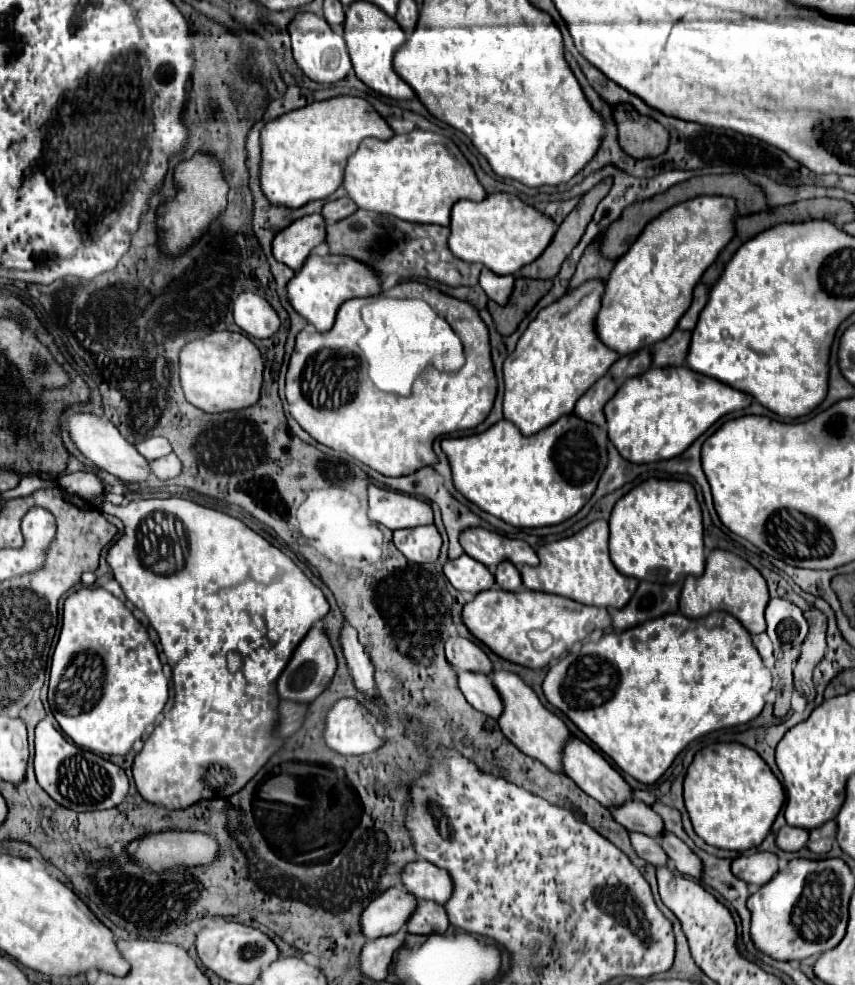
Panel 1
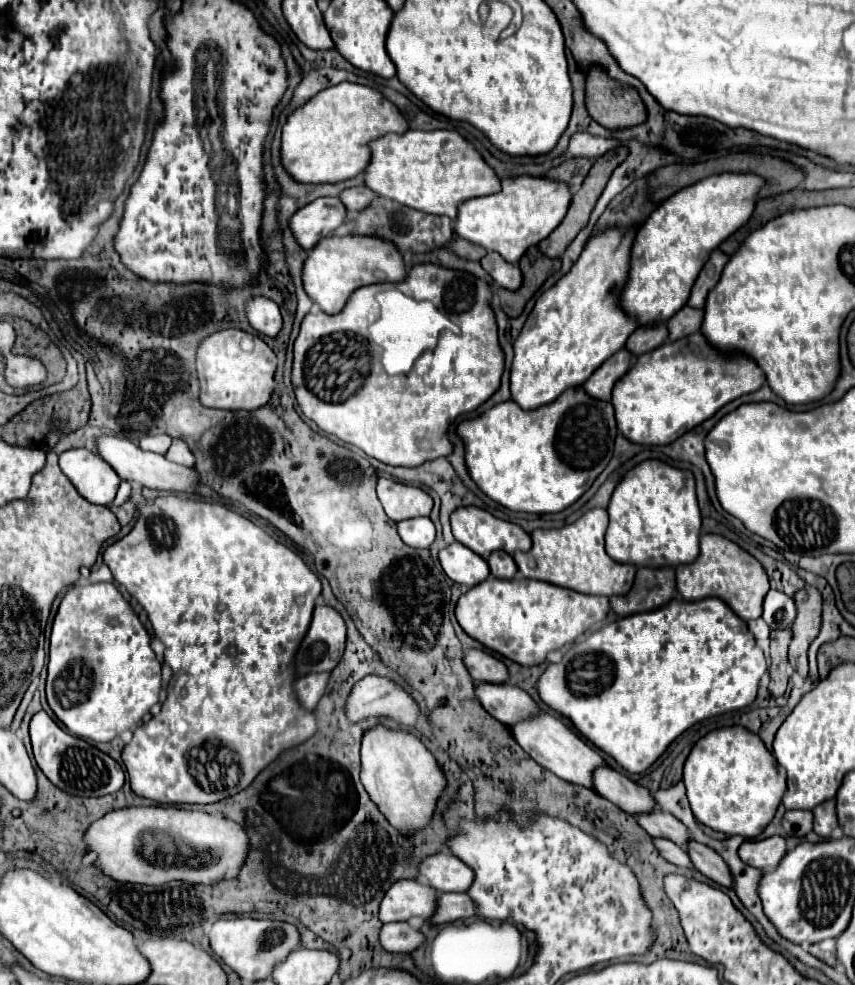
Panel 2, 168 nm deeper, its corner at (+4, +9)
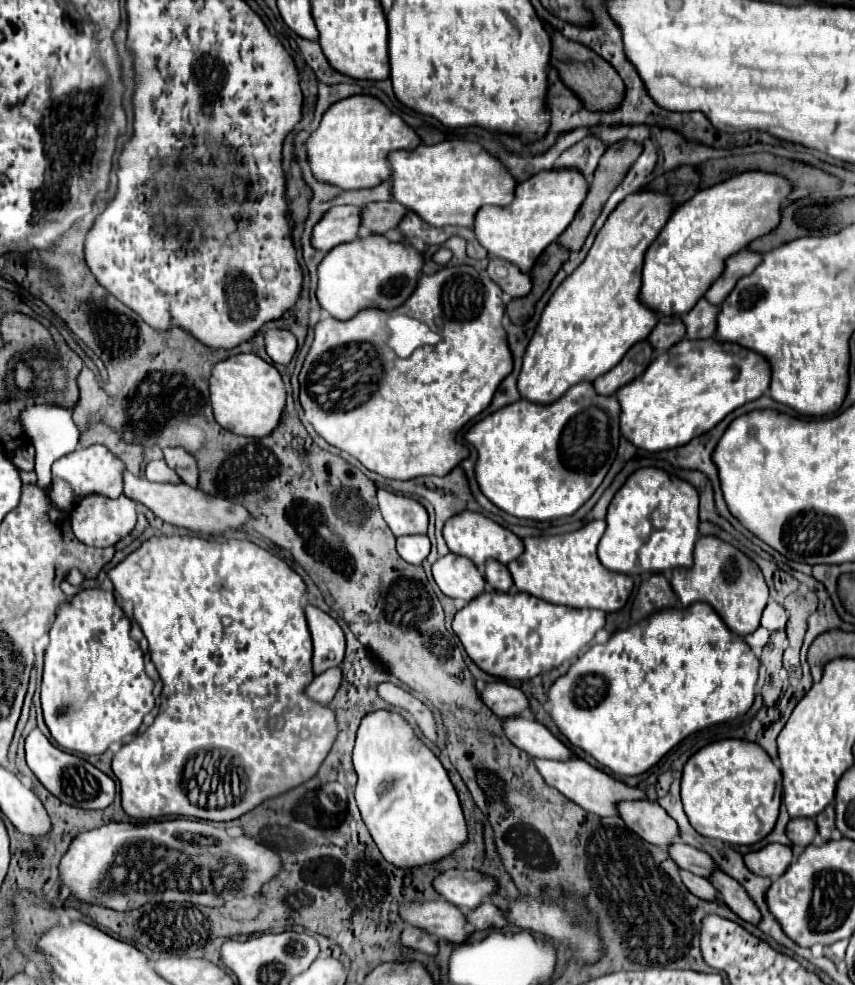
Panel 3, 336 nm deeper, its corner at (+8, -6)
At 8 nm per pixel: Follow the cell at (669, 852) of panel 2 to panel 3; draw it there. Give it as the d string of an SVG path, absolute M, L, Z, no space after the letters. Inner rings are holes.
M681 871L681 879L685 883L685 887L697 895L699 899L707 899L707 901L715 901L717 899L717 889L711 885L709 879L703 879L703 877L697 877L689 871Z

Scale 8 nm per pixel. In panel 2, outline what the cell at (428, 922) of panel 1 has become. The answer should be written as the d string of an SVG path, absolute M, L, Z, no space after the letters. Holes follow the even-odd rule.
M437 894L437 906L431 916L431 924L449 924L475 914L473 902L465 894Z

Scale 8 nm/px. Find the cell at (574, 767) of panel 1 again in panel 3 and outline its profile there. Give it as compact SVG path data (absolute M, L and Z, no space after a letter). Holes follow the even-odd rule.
M623 801L617 805L625 825L647 843L667 849L679 837L677 823L653 801Z

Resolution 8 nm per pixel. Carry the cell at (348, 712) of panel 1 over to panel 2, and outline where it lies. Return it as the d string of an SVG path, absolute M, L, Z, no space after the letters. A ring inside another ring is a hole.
M365 676L349 692L349 698L345 702L345 718L349 724L357 724L367 718L389 718L399 726L411 728L417 720L417 704L405 690L395 686L391 680L379 676Z

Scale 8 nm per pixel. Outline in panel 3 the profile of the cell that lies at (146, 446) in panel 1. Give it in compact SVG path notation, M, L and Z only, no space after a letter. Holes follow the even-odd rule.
M151 461L145 469L145 477L155 483L181 483L179 475L171 467L167 467L165 461Z

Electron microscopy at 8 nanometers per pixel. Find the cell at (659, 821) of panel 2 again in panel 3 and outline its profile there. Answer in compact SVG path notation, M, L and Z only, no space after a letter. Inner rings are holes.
M681 841L673 843L673 845L669 847L669 853L671 853L673 861L675 861L681 869L691 871L691 873L695 873L695 875L699 875L699 877L705 877L705 879L707 879L709 875L713 875L713 873L717 871L715 861L711 859L711 855L707 855L705 851L699 851L699 849L695 849L695 847L691 847L691 845L685 845L685 843L681 843Z

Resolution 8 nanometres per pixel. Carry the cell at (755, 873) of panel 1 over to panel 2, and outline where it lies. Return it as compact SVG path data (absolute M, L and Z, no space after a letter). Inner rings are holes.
M771 836L765 840L745 840L739 848L739 858L759 870L773 870L785 856L785 840Z

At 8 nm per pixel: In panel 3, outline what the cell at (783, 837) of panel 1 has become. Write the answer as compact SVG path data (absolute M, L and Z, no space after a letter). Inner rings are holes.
M791 819L787 825L787 837L795 847L807 847L817 837L815 819Z

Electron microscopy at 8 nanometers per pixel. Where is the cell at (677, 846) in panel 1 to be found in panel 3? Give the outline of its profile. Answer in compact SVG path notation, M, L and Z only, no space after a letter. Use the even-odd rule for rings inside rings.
M717 871L709 877L709 881L719 891L719 899L723 899L735 915L739 915L741 919L745 919L753 925L759 923L759 909L755 907L755 903L751 903L747 891L743 891L743 887L735 879L725 875L723 871Z

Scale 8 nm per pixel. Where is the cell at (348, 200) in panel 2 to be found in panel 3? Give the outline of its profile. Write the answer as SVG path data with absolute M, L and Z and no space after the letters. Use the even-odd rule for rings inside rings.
M385 201L385 203L369 203L363 207L363 225L373 233L387 233L389 229L397 229L397 213L403 219L407 209L401 203Z

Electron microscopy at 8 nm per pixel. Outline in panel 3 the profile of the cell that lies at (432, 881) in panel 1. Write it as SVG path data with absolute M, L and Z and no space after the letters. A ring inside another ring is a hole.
M449 869L433 881L439 895L461 907L461 911L473 911L479 907L483 897L489 897L497 891L497 879L479 871L463 871L463 869Z

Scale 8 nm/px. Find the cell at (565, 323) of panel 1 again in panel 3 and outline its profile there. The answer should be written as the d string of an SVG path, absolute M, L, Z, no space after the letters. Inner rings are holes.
M645 189L637 191L635 195L629 195L623 203L619 203L619 207L615 207L607 223L603 225L603 229L597 233L595 243L587 253L587 259L571 275L567 275L567 279L557 287L557 291L553 293L553 297L549 299L541 315L537 331L529 341L527 353L523 357L523 369L517 381L523 399L529 399L533 403L543 403L543 405L553 403L571 385L583 379L595 381L599 375L607 373L611 367L615 367L621 361L621 357L627 353L631 345L649 337L649 333L659 321L659 313L643 305L639 299L641 267L643 267L643 257L647 247L665 227L673 209L675 203L669 195L663 195L659 191L645 191Z

